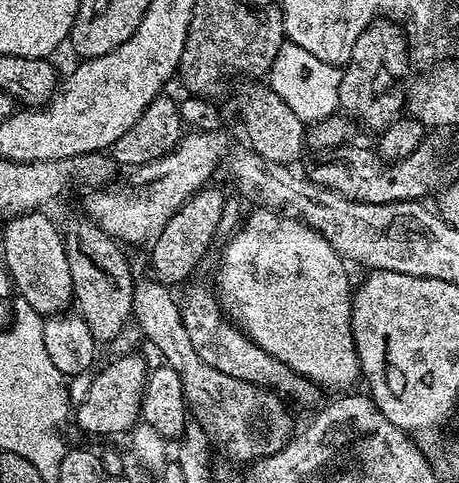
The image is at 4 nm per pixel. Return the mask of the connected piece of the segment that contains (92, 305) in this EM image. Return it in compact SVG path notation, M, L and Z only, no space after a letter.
M79 216L75 222L64 226L64 237L68 272L72 272L76 313L84 320L84 324L88 324L88 332L92 332L95 343L110 342L132 316L136 278L130 271L130 262L127 256L125 258L122 255L123 247L85 216Z

